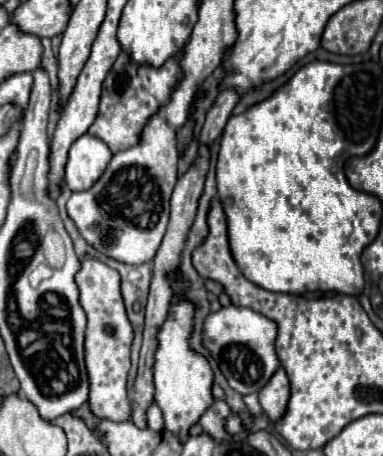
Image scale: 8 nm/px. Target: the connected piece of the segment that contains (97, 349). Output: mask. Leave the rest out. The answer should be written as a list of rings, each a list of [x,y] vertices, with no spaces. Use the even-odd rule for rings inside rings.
[[[84,258],[76,276],[80,288],[80,304],[88,316],[86,326],[86,368],[90,380],[90,408],[98,418],[122,422],[130,418],[130,398],[126,394],[126,374],[130,368],[130,344],[134,338],[120,296],[120,276],[106,264]]]

